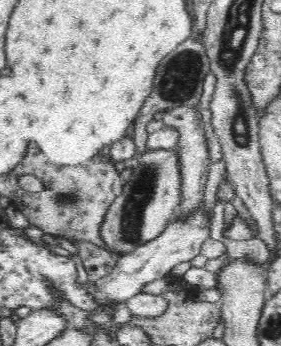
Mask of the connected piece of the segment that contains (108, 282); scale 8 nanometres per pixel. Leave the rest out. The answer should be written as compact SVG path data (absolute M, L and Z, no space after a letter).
M200 207L189 219L185 221L171 222L157 238L151 242L137 246L133 252L116 257L116 261L105 276L91 278L84 284L85 292L96 304L96 309L84 311L84 318L90 322L92 328L103 330L108 326L115 312L117 304L126 304L134 294L142 291L145 286L159 278L171 273L171 268L181 262L191 262L193 258L201 254L201 244L210 237L211 221L208 214Z

